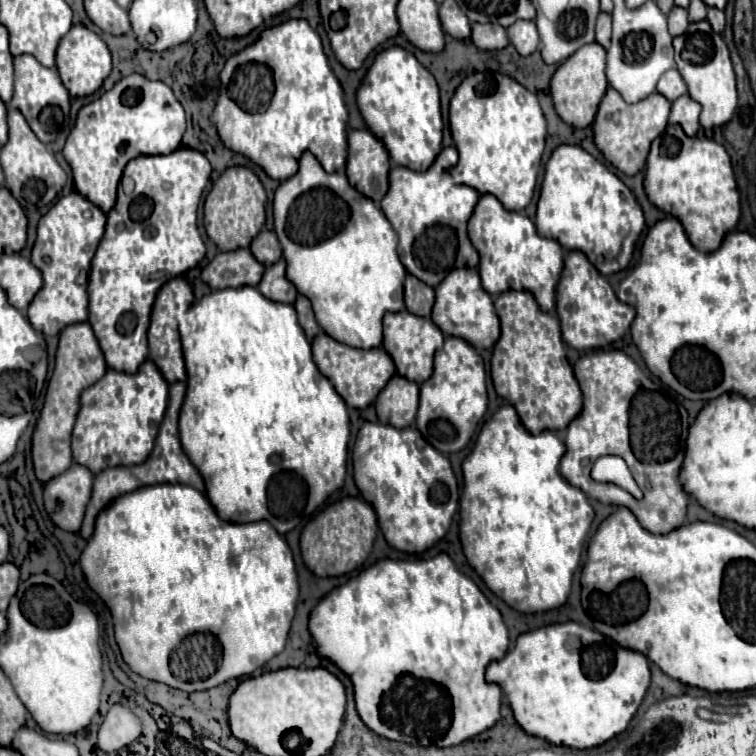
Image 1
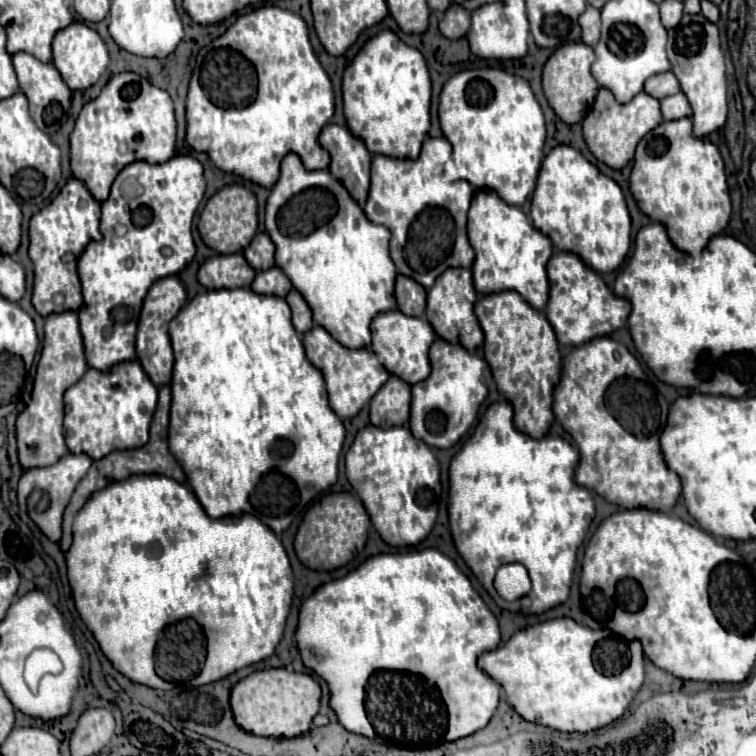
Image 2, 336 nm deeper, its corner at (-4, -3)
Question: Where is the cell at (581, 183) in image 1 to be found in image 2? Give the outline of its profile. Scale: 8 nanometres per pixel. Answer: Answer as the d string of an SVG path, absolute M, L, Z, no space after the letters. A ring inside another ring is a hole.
M567 145L555 147L543 159L531 199L531 221L559 251L577 253L585 265L599 273L615 271L631 245L631 217L621 187Z

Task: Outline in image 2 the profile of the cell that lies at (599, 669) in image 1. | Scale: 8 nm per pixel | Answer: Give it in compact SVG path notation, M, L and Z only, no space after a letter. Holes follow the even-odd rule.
M569 617L521 629L505 645L479 657L479 667L503 687L507 701L525 721L565 733L589 733L617 721L643 683L643 665L643 649L639 641L627 641L611 631L593 631Z

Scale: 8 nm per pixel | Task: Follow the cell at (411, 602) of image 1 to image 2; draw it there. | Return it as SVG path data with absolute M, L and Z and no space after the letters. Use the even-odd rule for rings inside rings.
M423 549L423 551L413 551L413 553L389 553L389 555L375 555L369 557L365 563L361 563L355 571L345 575L343 579L331 581L321 585L311 597L307 597L301 605L299 611L299 627L295 633L297 647L301 651L303 663L313 669L317 675L321 675L331 689L331 707L339 717L339 723L353 733L365 735L377 743L387 743L393 747L407 747L407 749L429 749L437 747L445 741L455 741L467 735L473 735L475 731L483 729L491 715L495 713L499 705L499 693L501 685L495 683L485 671L479 669L477 659L483 651L491 651L501 643L499 635L499 625L495 615L489 611L489 607L483 603L479 593L471 587L469 579L457 569L453 559L443 555L437 549Z

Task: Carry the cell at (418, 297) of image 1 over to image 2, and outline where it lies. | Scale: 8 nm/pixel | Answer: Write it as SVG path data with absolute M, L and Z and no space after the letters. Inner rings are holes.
M397 275L395 283L395 297L399 311L409 317L423 317L425 315L425 299L427 291L415 281L405 275Z

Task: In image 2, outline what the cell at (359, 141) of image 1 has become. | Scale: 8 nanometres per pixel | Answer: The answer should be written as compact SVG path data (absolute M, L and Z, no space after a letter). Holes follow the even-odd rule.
M325 125L319 137L321 145L331 155L331 174L345 185L353 199L363 207L369 193L371 153L365 141L355 137L345 125Z

